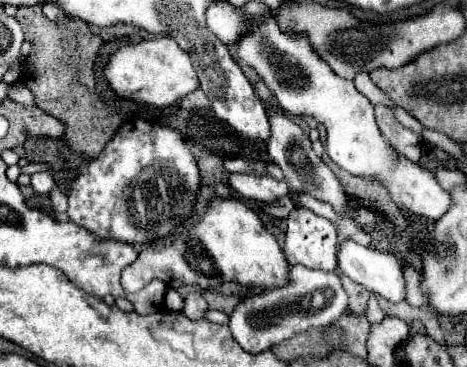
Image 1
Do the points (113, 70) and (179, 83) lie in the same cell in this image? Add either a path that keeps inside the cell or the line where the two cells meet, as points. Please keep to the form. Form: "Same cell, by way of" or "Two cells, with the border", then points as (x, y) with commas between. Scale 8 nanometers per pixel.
Same cell, by way of (144, 61)

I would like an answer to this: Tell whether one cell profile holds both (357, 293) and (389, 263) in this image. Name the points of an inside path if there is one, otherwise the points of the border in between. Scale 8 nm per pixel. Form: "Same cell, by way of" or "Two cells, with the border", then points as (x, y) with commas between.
Two cells, with the border (337, 266), (350, 279), (352, 279), (352, 281), (355, 281), (356, 283), (363, 285), (364, 287), (366, 287), (366, 289), (369, 289), (371, 293)

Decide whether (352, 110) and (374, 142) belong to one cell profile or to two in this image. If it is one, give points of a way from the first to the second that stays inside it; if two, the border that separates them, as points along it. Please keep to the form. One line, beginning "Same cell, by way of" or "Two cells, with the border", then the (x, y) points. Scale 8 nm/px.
Same cell, by way of (353, 126)

